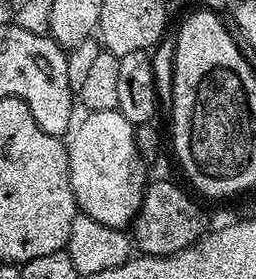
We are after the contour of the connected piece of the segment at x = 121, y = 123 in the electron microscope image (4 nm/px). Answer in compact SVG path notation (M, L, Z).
M116 110L89 112L86 117L81 125L78 123L72 129L67 140L71 190L75 194L75 202L80 215L95 218L95 222L103 222L103 226L128 229L141 211L147 187L147 164L135 146L135 126Z

